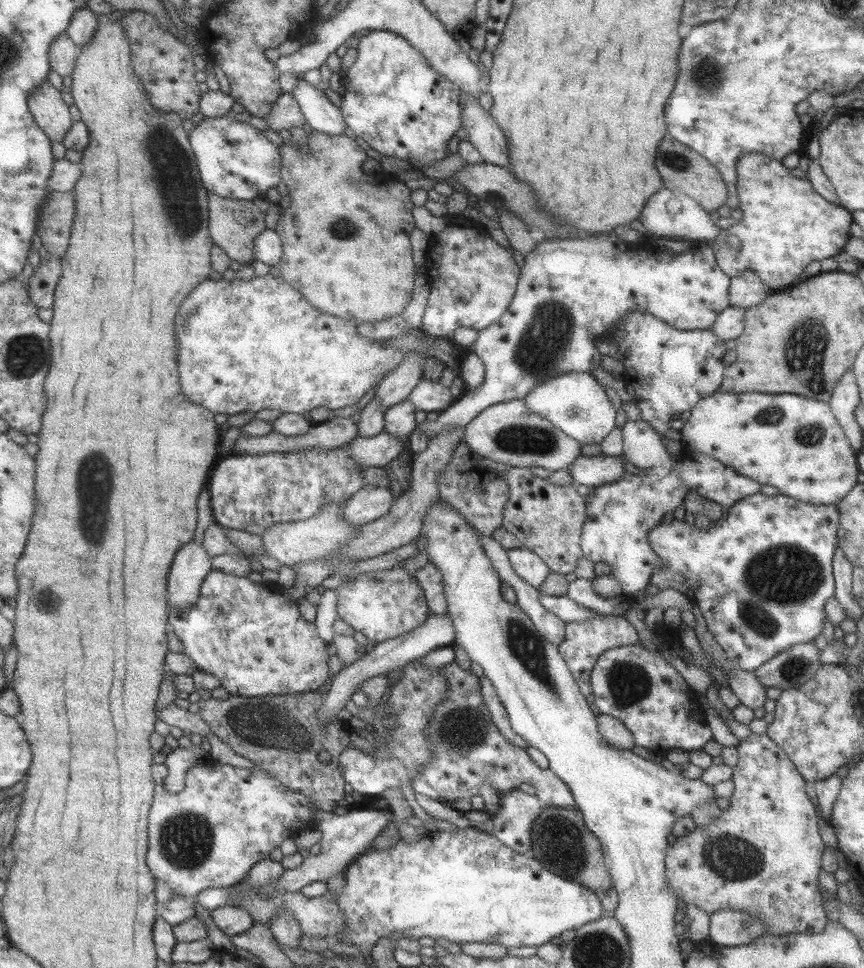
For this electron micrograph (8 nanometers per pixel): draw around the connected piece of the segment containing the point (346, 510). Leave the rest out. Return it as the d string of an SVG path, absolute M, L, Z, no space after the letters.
M365 483L343 503L342 519L361 526L385 514L393 501L391 488Z

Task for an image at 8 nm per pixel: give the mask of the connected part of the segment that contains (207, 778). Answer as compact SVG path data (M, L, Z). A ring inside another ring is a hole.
M209 758L205 764L201 763L197 766L192 766L185 771L183 790L176 793L167 792L163 784L165 775L167 774L167 767L164 764L154 764L150 766L150 775L154 782L154 789L152 794L152 801L149 805L149 812L147 815L147 854L145 854L145 864L154 879L163 880L176 895L193 899L198 892L204 888L225 888L232 886L238 880L241 880L249 867L267 859L268 854L274 848L278 848L285 840L285 838L293 838L299 831L313 827L314 808L316 806L301 792L295 792L283 783L280 783L276 778L269 776L262 768L254 767L252 769L239 768L227 764L218 763Z

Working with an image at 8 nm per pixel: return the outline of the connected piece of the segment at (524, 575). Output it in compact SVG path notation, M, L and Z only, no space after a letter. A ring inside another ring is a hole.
M523 546L511 548L507 554L513 572L535 589L538 589L550 574L543 561L534 552Z

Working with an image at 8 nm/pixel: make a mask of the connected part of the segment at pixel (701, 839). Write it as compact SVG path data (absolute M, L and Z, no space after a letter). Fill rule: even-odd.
M750 733L745 739L736 746L738 752L737 764L732 768L731 782L734 784L733 793L729 798L727 810L723 810L716 819L705 826L696 826L689 834L676 837L671 846L665 848L665 876L673 896L679 898L685 904L694 904L701 908L707 914L716 910L732 908L744 913L753 915L760 920L766 928L766 932L774 935L789 933L817 934L823 932L826 925L825 911L820 903L820 894L818 894L819 885L817 884L817 874L819 874L821 853L825 848L819 834L819 817L815 813L815 808L807 795L805 795L805 786L808 782L801 778L799 772L792 764L789 757L781 750L765 733Z

